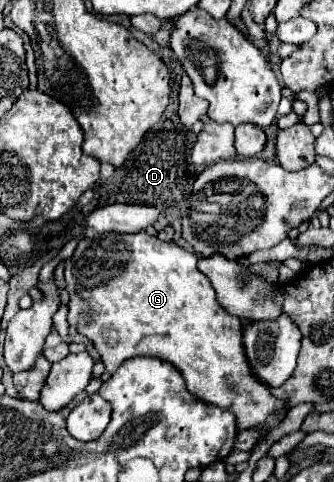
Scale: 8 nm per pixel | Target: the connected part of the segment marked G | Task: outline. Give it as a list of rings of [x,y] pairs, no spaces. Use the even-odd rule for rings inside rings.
[[[146,231],[134,235],[106,233],[94,239],[86,237],[78,243],[74,255],[68,259],[64,277],[70,293],[68,325],[76,327],[80,335],[94,343],[108,373],[114,373],[122,361],[136,355],[164,359],[180,371],[194,397],[234,413],[240,431],[258,427],[258,443],[262,443],[286,417],[288,401],[274,397],[272,389],[266,389],[266,383],[254,377],[242,347],[242,323],[216,301],[210,279],[198,269],[196,253],[178,247],[174,241],[160,241]]]

